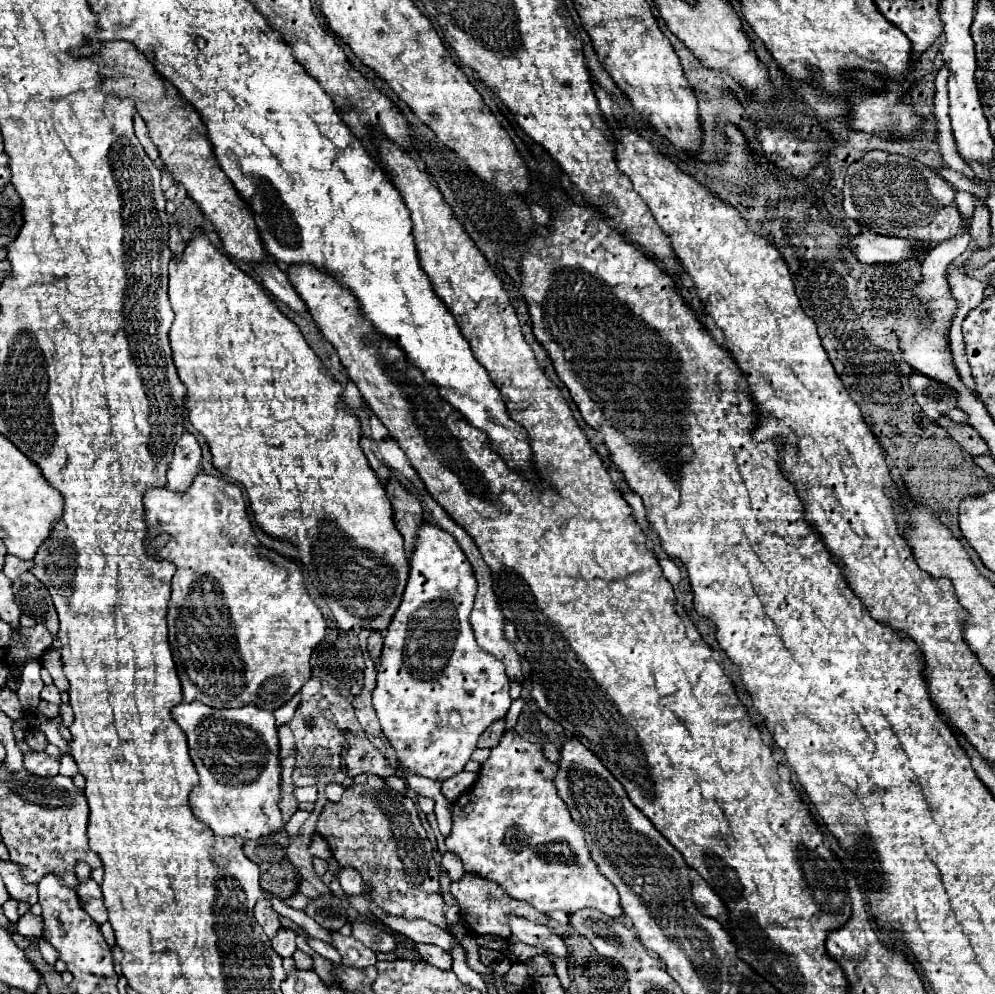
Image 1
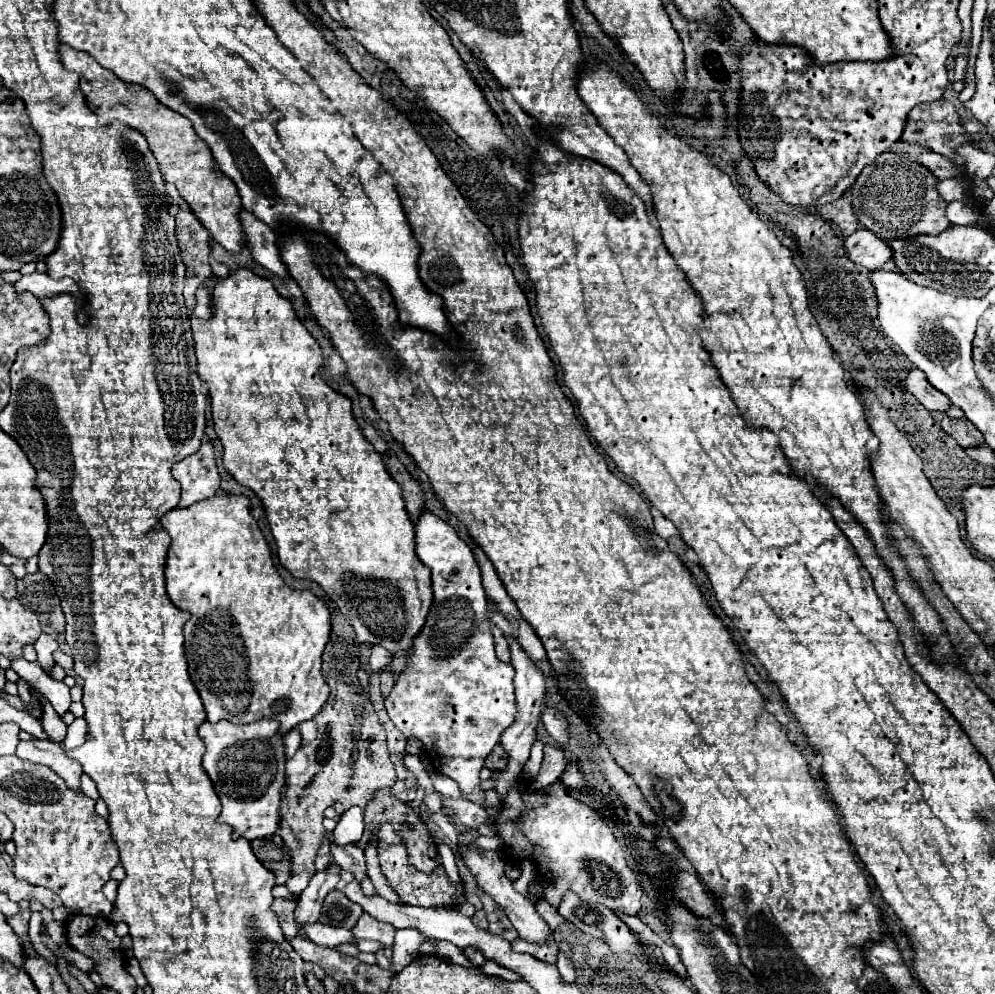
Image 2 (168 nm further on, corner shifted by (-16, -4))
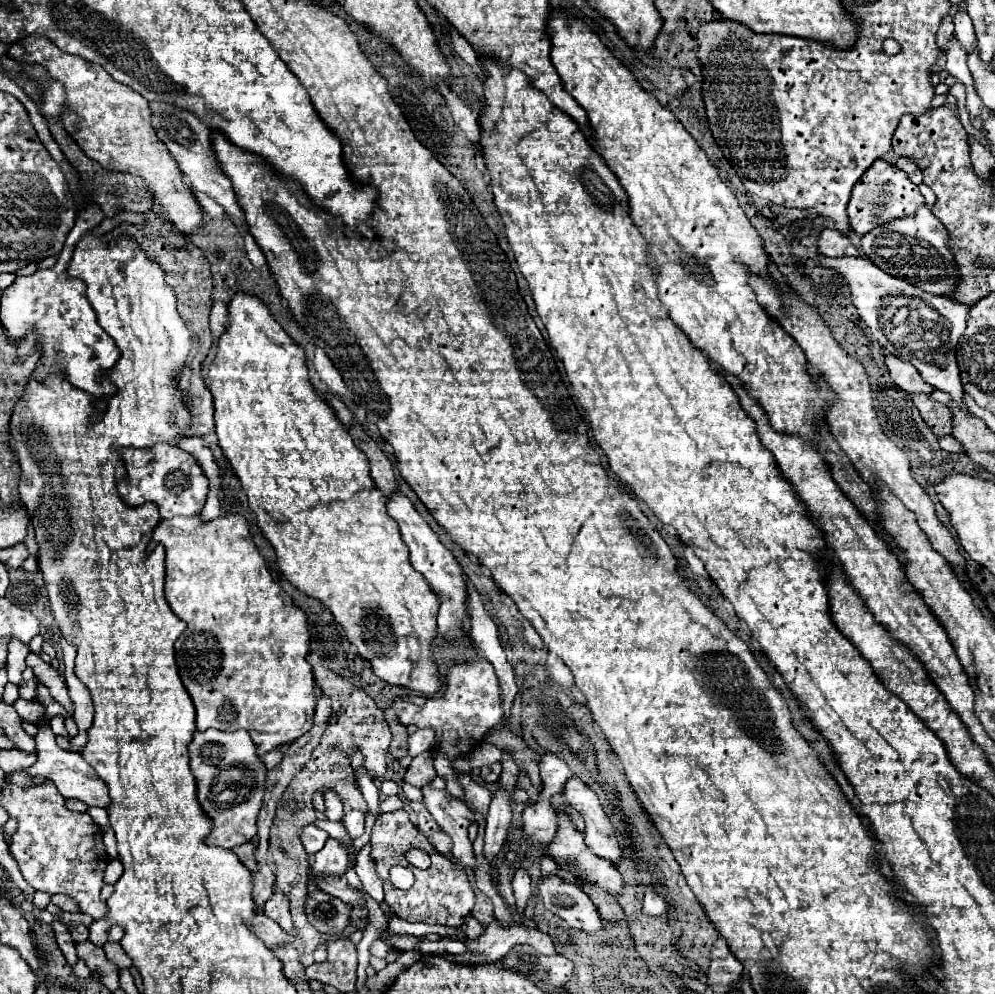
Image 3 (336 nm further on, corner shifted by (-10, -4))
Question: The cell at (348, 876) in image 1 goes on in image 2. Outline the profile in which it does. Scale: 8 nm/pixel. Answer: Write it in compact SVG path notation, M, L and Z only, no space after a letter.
M330 835L330 853L332 859L338 867L354 873L356 881L360 883L366 877L366 859L364 859L364 851L356 845L356 843L348 843L348 845L336 845L332 835Z

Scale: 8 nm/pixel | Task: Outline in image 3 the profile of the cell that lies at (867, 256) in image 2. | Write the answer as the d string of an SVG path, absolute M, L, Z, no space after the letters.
M824 229L820 233L818 247L820 247L820 253L826 257L846 257L846 255L858 257L860 255L860 247L856 247L848 235L836 229Z

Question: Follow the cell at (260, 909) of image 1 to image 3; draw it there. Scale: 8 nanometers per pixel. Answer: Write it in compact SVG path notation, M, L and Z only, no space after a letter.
M274 893L266 903L262 913L270 919L274 919L282 929L292 931L292 919L290 919L290 909L288 909L288 897L282 893Z

